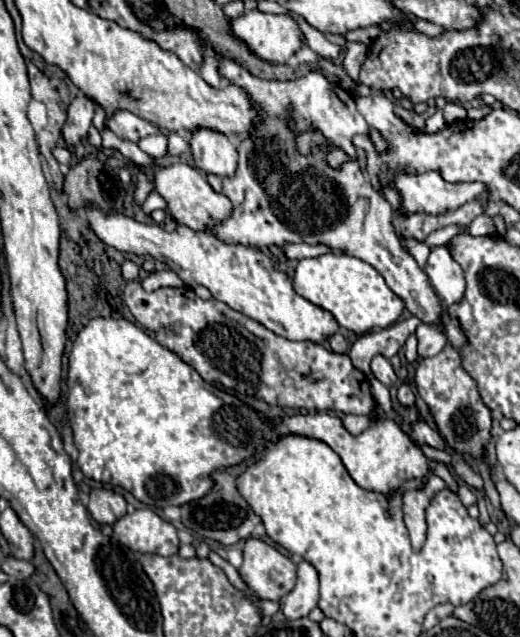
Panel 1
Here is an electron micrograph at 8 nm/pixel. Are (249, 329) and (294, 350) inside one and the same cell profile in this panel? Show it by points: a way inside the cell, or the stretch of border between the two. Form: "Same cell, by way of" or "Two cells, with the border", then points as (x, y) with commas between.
Same cell, by way of (272, 341)

